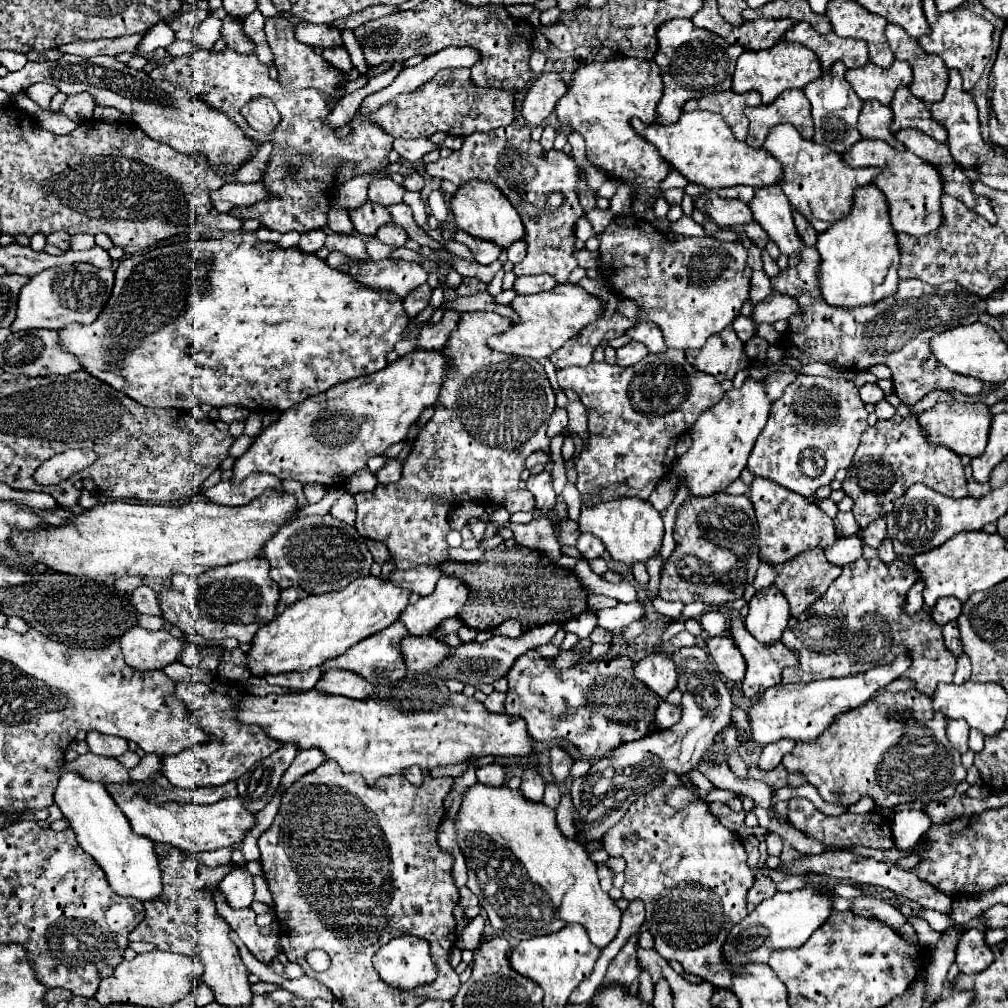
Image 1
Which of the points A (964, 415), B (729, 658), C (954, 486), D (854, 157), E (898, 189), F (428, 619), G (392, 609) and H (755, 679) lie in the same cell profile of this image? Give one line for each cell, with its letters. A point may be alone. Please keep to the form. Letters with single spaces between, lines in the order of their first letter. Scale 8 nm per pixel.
A
B
C
D E
F
G
H

